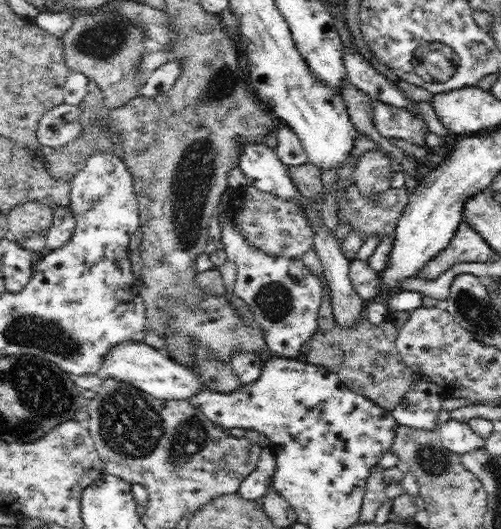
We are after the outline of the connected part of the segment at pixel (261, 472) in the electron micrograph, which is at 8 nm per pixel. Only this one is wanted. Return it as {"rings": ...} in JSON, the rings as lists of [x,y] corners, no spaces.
{"rings":[[[269,447],[261,450],[257,469],[239,485],[239,496],[247,500],[261,500],[272,489],[271,483],[276,471],[277,461],[275,452]]]}

